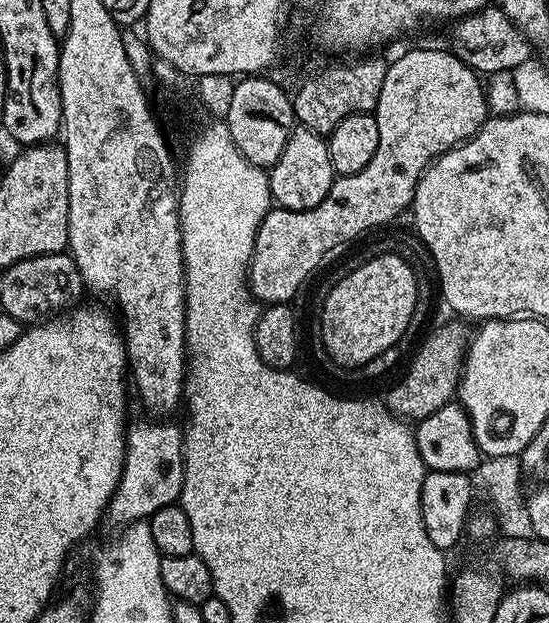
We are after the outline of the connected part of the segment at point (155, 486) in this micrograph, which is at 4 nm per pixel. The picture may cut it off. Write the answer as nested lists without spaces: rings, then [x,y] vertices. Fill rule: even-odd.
[[[161,418],[130,423],[125,434],[125,461],[115,494],[109,499],[107,520],[116,526],[148,520],[168,504],[180,501],[185,473],[185,441],[180,427]]]

